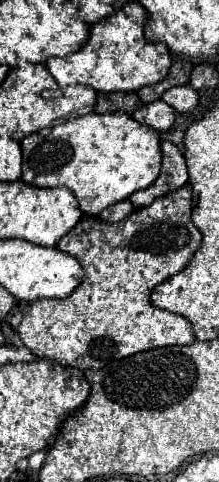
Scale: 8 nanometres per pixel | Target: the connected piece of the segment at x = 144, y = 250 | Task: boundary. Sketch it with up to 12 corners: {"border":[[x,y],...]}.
{"border":[[190,185],[56,247],[84,277],[38,299],[18,337],[84,371],[192,343],[150,303],[190,263]]}

